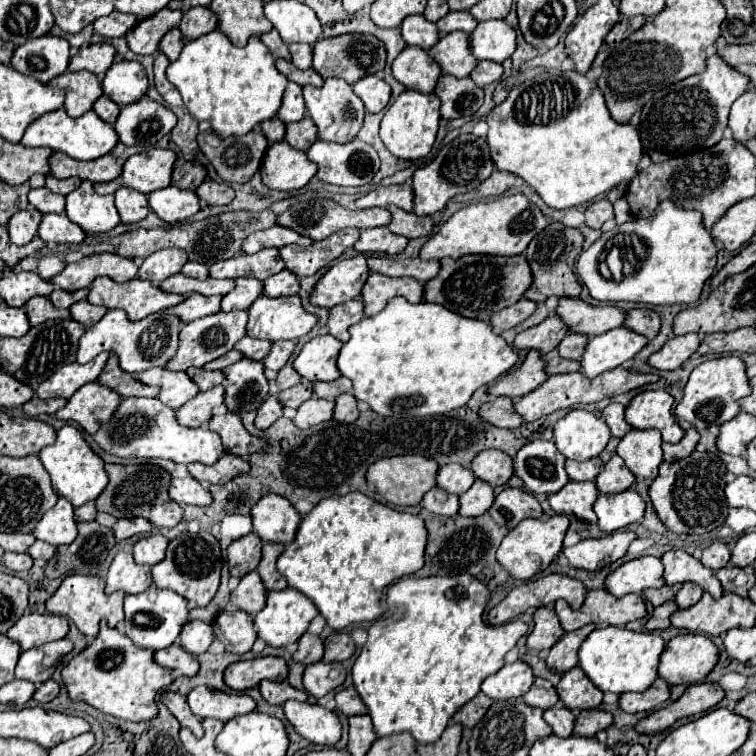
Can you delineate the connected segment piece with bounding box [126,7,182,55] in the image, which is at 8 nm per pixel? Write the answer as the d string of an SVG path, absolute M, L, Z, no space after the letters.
M162 9L156 15L140 21L136 27L132 27L130 33L126 33L126 39L130 39L130 49L138 55L152 55L158 51L158 43L164 33L174 29L182 19L182 11Z

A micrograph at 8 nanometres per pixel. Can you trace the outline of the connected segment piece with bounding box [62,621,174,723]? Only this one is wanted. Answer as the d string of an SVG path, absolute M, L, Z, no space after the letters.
M102 621L96 639L62 669L64 687L70 701L82 701L106 715L126 721L138 723L154 719L158 713L154 695L162 687L170 685L174 677L170 669L164 669L152 661L152 653L154 651L136 647L126 635L110 629L106 621Z

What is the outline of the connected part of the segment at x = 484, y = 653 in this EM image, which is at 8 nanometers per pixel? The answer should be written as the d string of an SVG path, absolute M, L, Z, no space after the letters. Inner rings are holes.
M404 577L396 581L386 593L388 613L372 623L368 641L362 647L354 667L352 681L372 717L374 733L388 737L396 733L410 733L418 745L436 743L446 729L452 715L480 693L482 681L502 669L504 655L528 631L522 621L508 621L498 627L484 623L482 613L490 599L484 583L470 577Z

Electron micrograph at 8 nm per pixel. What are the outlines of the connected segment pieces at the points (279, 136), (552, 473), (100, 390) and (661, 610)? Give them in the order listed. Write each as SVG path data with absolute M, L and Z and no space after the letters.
M272 117L272 119L266 119L260 123L260 129L264 133L264 137L272 143L272 141L282 141L284 139L284 133L286 133L286 125L278 119L278 117Z
M536 439L526 443L514 457L514 473L524 481L524 487L530 493L556 493L560 491L570 479L564 471L564 455L556 449L554 441L544 441L544 439Z
M92 381L80 387L80 391L76 391L72 399L68 399L66 407L56 411L56 417L62 421L76 421L82 429L94 435L98 433L100 425L112 419L120 401L122 397L118 391Z
M668 601L668 603L662 603L660 607L654 609L652 617L648 619L646 623L646 629L648 631L654 631L654 629L666 629L670 627L670 615L678 609L678 605L674 601Z

